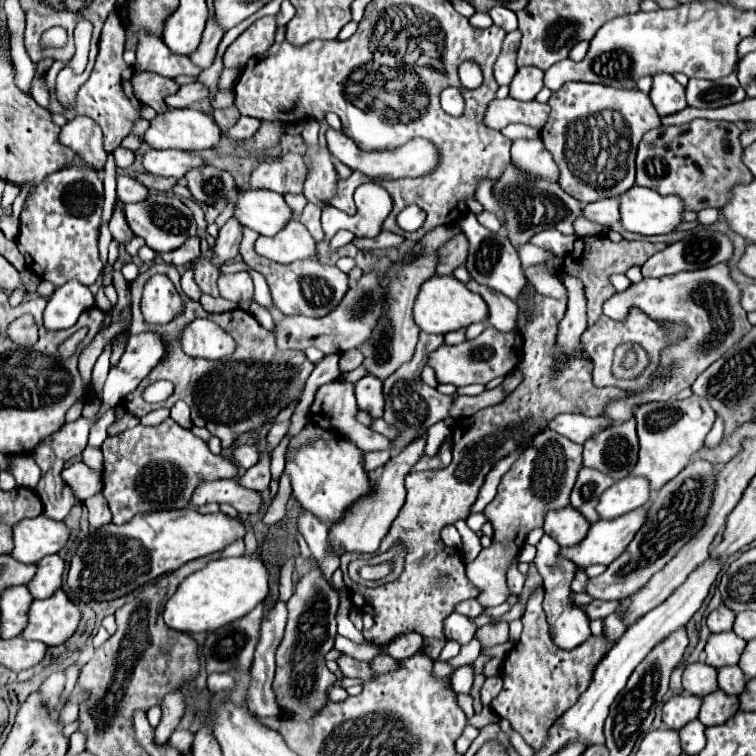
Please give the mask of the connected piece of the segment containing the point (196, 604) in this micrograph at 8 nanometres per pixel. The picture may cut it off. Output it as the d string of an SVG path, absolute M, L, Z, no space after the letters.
M228 557L210 561L202 571L186 577L172 599L166 603L164 621L168 627L184 633L210 633L246 617L268 597L270 573L258 557Z

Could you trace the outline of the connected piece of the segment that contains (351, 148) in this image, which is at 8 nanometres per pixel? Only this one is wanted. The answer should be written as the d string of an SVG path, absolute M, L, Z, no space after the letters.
M328 129L326 133L328 149L334 157L338 157L344 165L348 165L354 171L360 171L372 179L400 179L400 177L424 177L434 171L434 165L438 163L438 149L434 149L432 141L426 139L412 139L406 145L398 149L382 149L382 151L362 151L348 135L342 131Z

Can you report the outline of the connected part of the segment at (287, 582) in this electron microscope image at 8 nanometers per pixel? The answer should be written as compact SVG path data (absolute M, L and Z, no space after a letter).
M288 559L282 569L280 569L280 599L288 601L292 591L294 591L294 583L292 583L292 571L294 571L294 559Z

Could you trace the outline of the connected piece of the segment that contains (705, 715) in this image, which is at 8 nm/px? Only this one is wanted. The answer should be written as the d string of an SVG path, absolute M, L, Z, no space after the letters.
M718 689L718 691L714 691L714 693L704 697L698 719L706 727L722 725L724 721L728 721L738 711L738 707L740 707L738 697L730 697L726 693L722 693L722 689Z

